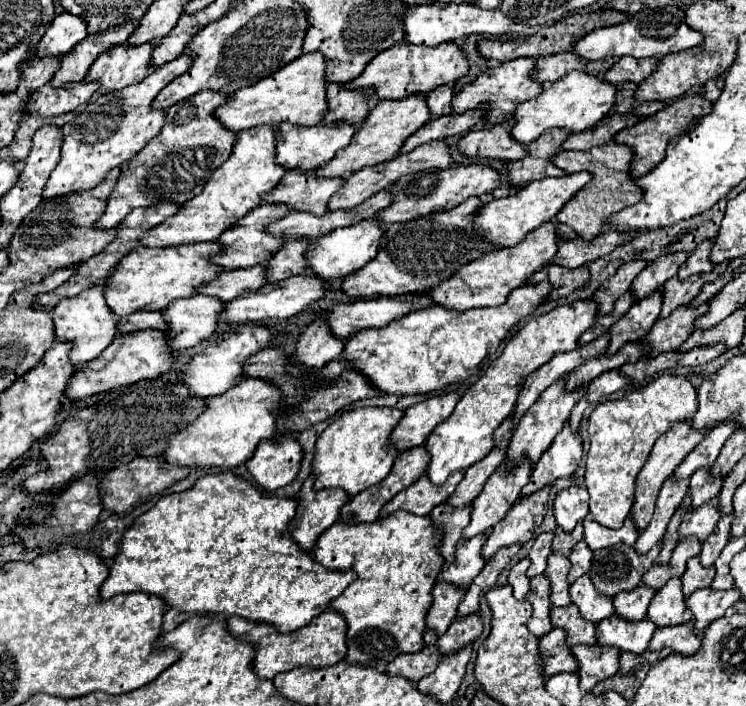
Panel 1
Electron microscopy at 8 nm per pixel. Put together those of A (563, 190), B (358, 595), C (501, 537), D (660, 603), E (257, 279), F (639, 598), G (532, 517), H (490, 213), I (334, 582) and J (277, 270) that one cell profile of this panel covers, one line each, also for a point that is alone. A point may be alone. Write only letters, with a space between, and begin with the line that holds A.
A H
B
C G
D
E
F
I
J

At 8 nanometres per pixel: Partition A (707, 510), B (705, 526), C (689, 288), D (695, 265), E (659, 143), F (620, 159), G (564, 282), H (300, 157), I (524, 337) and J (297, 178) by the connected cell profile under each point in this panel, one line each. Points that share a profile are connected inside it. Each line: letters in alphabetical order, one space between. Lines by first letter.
A B
C
D
E
F
G
H
I
J

